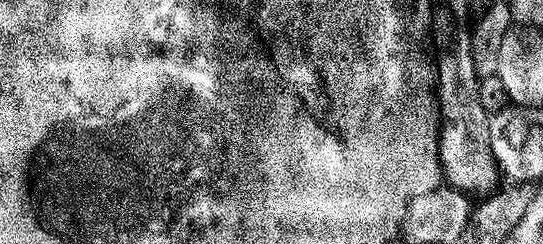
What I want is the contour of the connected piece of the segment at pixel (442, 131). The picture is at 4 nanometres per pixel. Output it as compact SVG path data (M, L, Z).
M442 45L438 49L439 57L436 57L436 113L440 118L438 127L438 163L441 176L445 184L451 189L458 189L459 192L467 195L482 193L478 195L490 195L499 188L500 170L498 162L494 159L494 153L490 150L490 122L488 115L480 107L477 96L466 90L462 82L462 69L458 66L458 57Z

